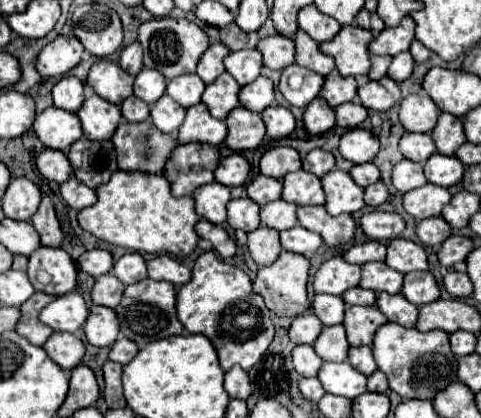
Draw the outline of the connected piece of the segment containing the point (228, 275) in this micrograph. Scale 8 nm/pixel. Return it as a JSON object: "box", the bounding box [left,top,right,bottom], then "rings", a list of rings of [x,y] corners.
{"box":[177,251,273,369],"rings":[[[213,251],[197,257],[193,277],[177,291],[177,315],[189,333],[207,335],[213,343],[221,369],[241,365],[251,369],[273,341],[271,311],[265,307],[261,295],[253,293],[251,279],[235,265],[221,261]]]}

